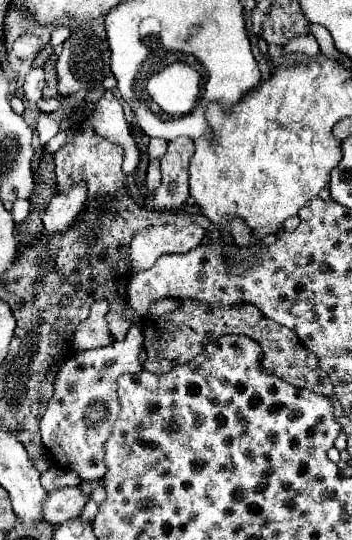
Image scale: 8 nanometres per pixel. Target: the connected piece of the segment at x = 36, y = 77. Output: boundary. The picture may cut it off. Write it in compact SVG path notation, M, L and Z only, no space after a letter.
M31 69L23 81L23 93L27 97L27 101L33 101L37 103L41 99L41 91L45 87L45 75L43 75L43 69Z

